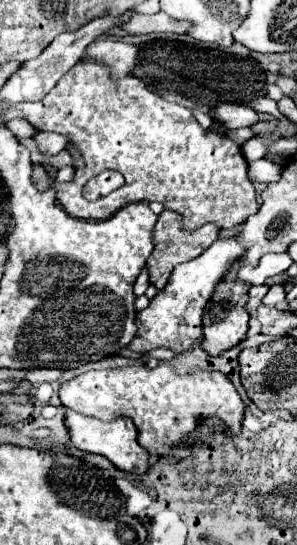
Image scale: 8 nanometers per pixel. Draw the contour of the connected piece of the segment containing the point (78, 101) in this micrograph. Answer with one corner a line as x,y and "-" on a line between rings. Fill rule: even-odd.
95,60
77,62
63,76
63,86
55,86
53,94
47,94
47,102
31,102
29,110
21,110
17,118
27,120
39,132
57,132
67,136
69,142
83,154
85,168
75,172
75,178
71,182
55,184
57,200
67,210
67,214
75,218
105,220
129,202
157,200
165,206
165,210
183,216
183,228
187,232
193,232
209,222
217,224
219,228
235,228
259,208
253,182
247,174
247,160
235,142
231,142
221,132
203,130
191,110
159,98
157,94
147,90
147,86
139,78
125,74
117,76
115,80
111,76
111,70
105,64
97,64
-
107,168
121,172
125,176
124,185
104,198
85,200
81,194
85,182

